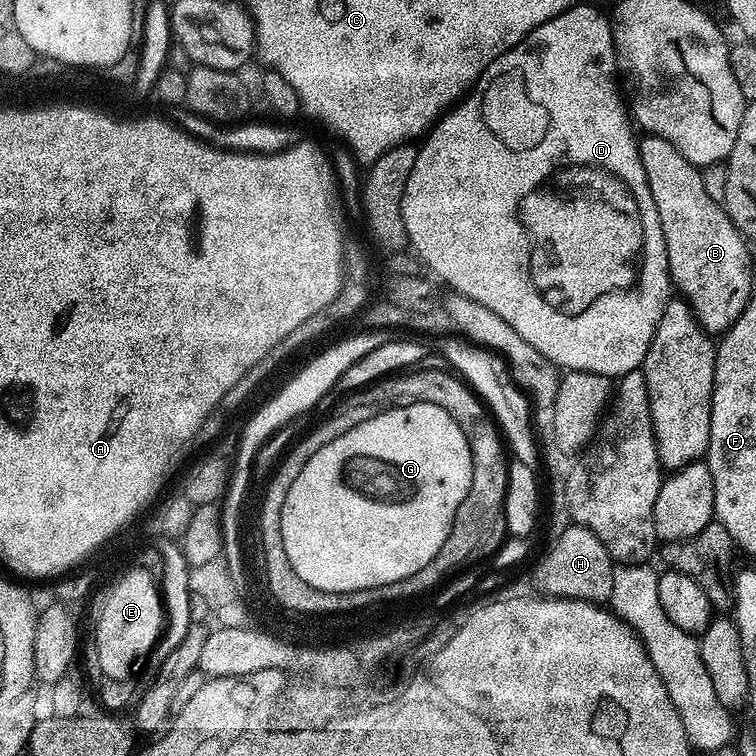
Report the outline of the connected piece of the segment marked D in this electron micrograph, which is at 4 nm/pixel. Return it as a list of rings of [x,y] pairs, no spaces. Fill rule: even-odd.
[[[573,3],[571,8],[567,8],[562,14],[542,22],[526,39],[518,46],[508,49],[490,66],[476,81],[474,87],[453,107],[445,111],[443,115],[428,128],[426,135],[418,147],[418,158],[414,158],[414,166],[410,170],[410,178],[406,178],[406,190],[402,194],[402,222],[406,222],[406,234],[408,235],[408,244],[413,248],[446,283],[452,287],[453,293],[461,296],[469,296],[474,302],[482,302],[486,310],[494,310],[498,318],[503,318],[514,330],[518,330],[521,338],[526,338],[538,354],[542,354],[555,364],[557,369],[574,371],[588,371],[594,374],[619,378],[625,376],[628,372],[637,371],[643,365],[646,358],[646,350],[650,350],[650,342],[654,338],[654,330],[662,318],[662,310],[668,305],[670,299],[670,277],[668,275],[668,255],[666,254],[666,242],[662,234],[662,222],[658,222],[658,210],[654,206],[654,198],[650,194],[650,186],[646,182],[646,170],[642,170],[642,158],[640,157],[640,145],[638,143],[637,133],[632,133],[634,129],[633,121],[630,119],[629,109],[626,107],[625,97],[618,87],[618,69],[616,66],[616,51],[614,50],[614,38],[612,37],[612,22],[607,15],[604,16],[592,4]]]

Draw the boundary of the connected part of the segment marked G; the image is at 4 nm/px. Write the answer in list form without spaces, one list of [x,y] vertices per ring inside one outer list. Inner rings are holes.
[[[430,402],[400,404],[395,407],[385,407],[374,418],[354,426],[354,430],[346,430],[342,438],[334,438],[334,442],[322,446],[322,450],[318,450],[318,454],[314,454],[314,458],[310,458],[310,462],[302,466],[302,474],[294,478],[294,486],[290,486],[290,494],[284,496],[279,512],[282,546],[286,546],[286,558],[294,574],[298,574],[302,582],[310,582],[310,586],[318,590],[338,592],[382,587],[417,573],[422,566],[426,566],[438,554],[438,550],[446,541],[447,534],[450,533],[455,512],[471,488],[470,446],[467,445],[462,430],[458,428],[458,423],[454,422],[450,414],[442,410],[441,406],[431,405]]]

